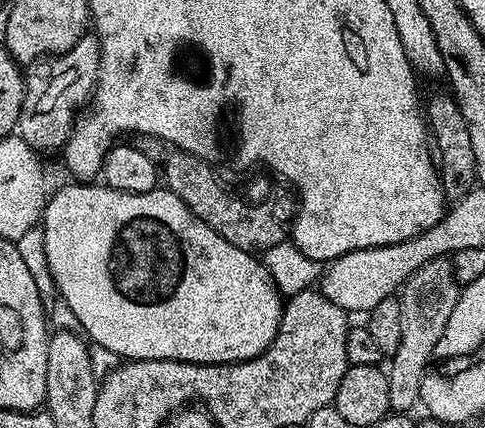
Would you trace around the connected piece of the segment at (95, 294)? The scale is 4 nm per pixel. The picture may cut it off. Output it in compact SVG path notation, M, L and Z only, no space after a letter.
M101 183L74 184L78 185L66 185L63 189L58 189L55 193L53 190L53 192L49 194L46 202L46 210L42 212L42 219L40 222L40 230L42 229L42 253L46 256L46 269L50 272L50 277L54 280L55 287L58 288L57 296L64 303L68 303L68 307L72 307L72 315L76 315L76 319L78 320L78 329L81 330L93 344L104 347L108 351L112 351L119 359L129 359L132 361L191 361L193 365L230 365L233 361L251 361L252 358L260 356L261 353L265 353L268 346L272 343L272 339L278 333L278 324L282 318L282 310L284 308L284 297L283 294L279 293L278 288L274 286L272 275L266 270L265 264L263 264L259 258L257 261L257 259L254 258L257 256L255 256L251 250L241 249L232 243L228 243L228 239L224 239L224 235L212 231L212 227L208 227L208 223L204 223L200 220L175 193L171 193L170 190L165 187L159 187L147 193L125 193L124 191L109 189L107 185Z

